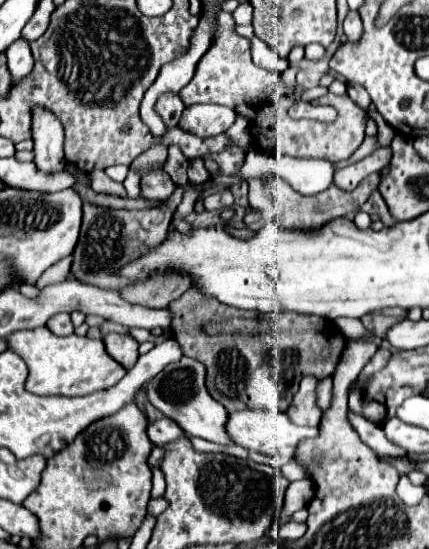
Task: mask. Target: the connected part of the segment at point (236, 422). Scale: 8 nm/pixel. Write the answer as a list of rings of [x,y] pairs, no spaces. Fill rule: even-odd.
[[[240,410],[236,414],[230,414],[230,418],[228,418],[228,434],[232,436],[232,440],[238,446],[244,446],[244,448],[260,452],[260,454],[282,456],[282,458],[290,460],[290,458],[296,456],[298,442],[302,442],[306,438],[316,438],[318,428],[298,426],[284,412],[270,414],[270,412],[264,412],[264,410]]]

